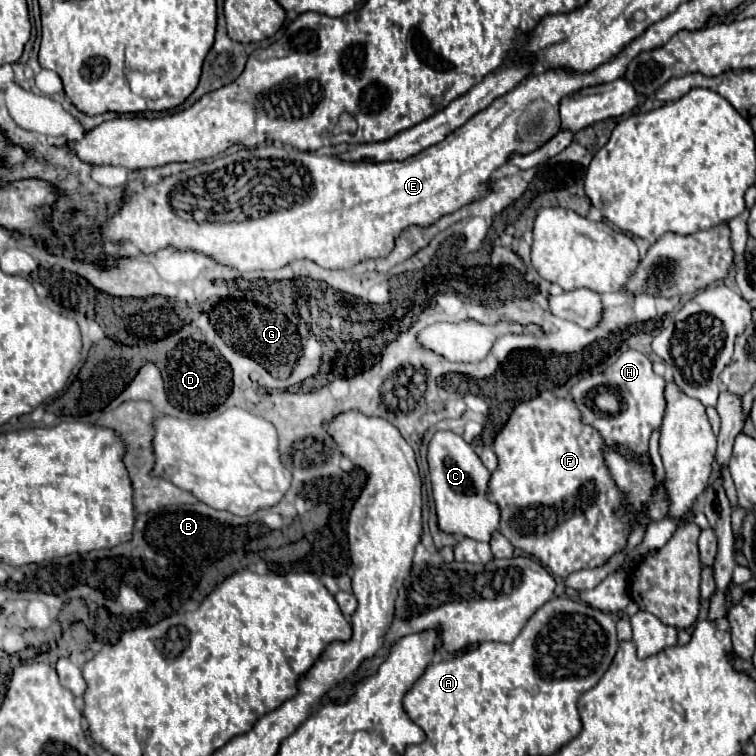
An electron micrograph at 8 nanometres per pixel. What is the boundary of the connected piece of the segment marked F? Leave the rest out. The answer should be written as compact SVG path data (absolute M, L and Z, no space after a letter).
M537 396L517 404L511 418L497 434L493 446L499 464L495 472L491 472L487 498L499 506L499 532L515 548L539 560L551 574L561 578L567 578L577 570L603 566L615 552L625 548L627 536L631 534L633 514L625 514L623 518L613 516L613 510L621 508L625 498L607 472L599 432L581 422L581 414L573 400L547 400Z

